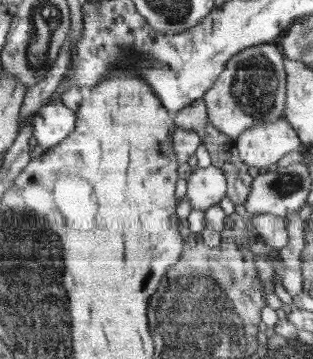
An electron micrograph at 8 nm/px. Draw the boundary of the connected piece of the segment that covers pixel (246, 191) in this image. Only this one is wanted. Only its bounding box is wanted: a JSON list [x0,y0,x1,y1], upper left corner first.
[203,123,254,205]

